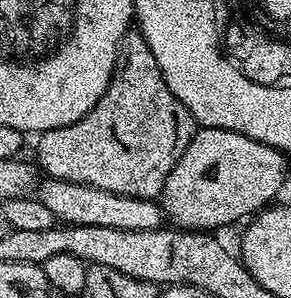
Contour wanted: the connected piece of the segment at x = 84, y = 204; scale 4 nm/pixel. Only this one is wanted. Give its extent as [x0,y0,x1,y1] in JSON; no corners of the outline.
[34,178,166,230]

